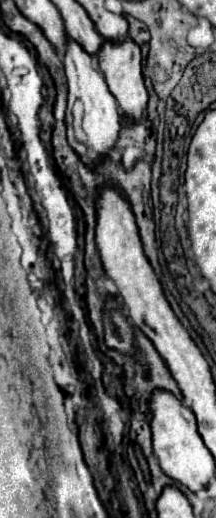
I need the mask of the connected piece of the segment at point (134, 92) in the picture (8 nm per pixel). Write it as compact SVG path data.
M127 39L127 43L119 43L119 47L115 47L115 43L103 43L103 47L99 51L99 69L105 75L107 87L109 87L111 95L117 99L123 117L127 121L141 121L145 111L147 111L149 95L147 95L147 89L143 85L139 47L131 39Z

